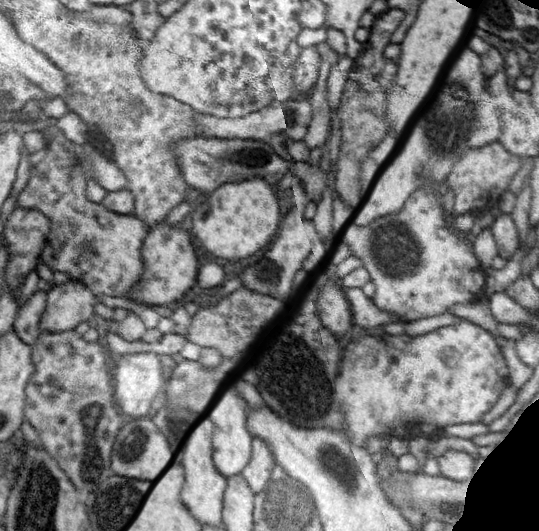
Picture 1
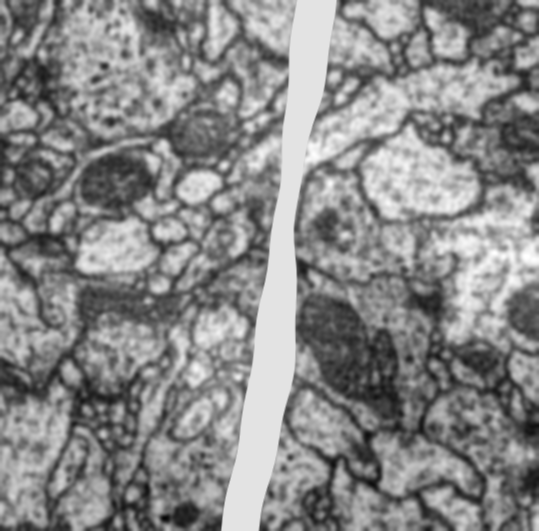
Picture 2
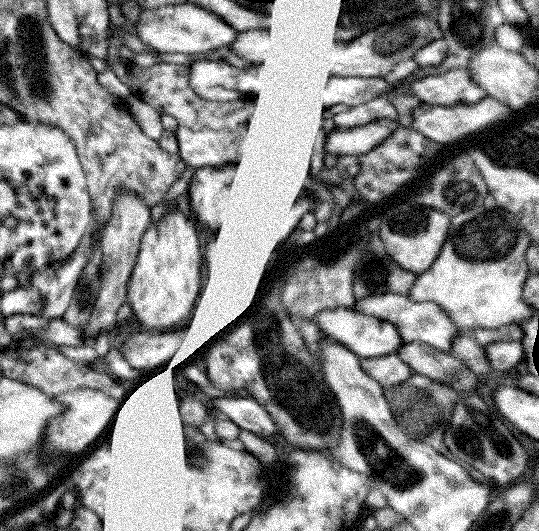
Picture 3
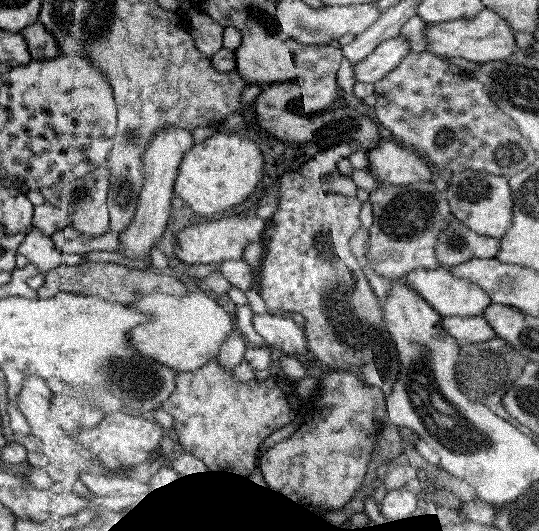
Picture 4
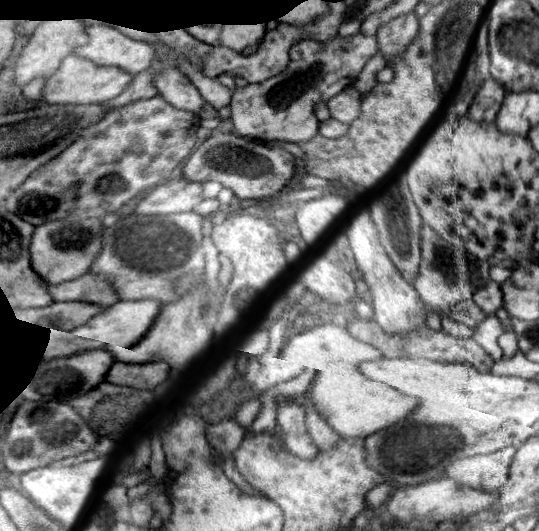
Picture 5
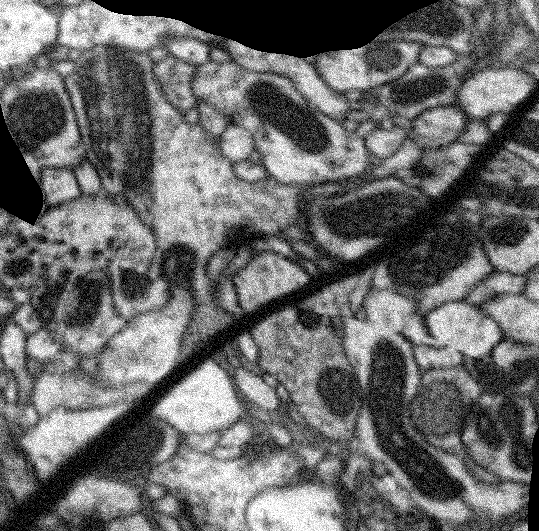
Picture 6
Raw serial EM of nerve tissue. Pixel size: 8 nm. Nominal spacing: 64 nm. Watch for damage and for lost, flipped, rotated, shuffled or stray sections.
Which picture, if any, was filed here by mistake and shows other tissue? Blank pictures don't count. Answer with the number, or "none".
2

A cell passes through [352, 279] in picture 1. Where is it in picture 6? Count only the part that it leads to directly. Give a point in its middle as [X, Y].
[241, 432]

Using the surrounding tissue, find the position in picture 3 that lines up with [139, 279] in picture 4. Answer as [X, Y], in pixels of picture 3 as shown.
[80, 373]

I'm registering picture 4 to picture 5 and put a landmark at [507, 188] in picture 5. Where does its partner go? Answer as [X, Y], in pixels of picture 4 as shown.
[20, 117]

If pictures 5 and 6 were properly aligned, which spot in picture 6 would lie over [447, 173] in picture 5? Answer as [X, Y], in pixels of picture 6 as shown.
[123, 232]

